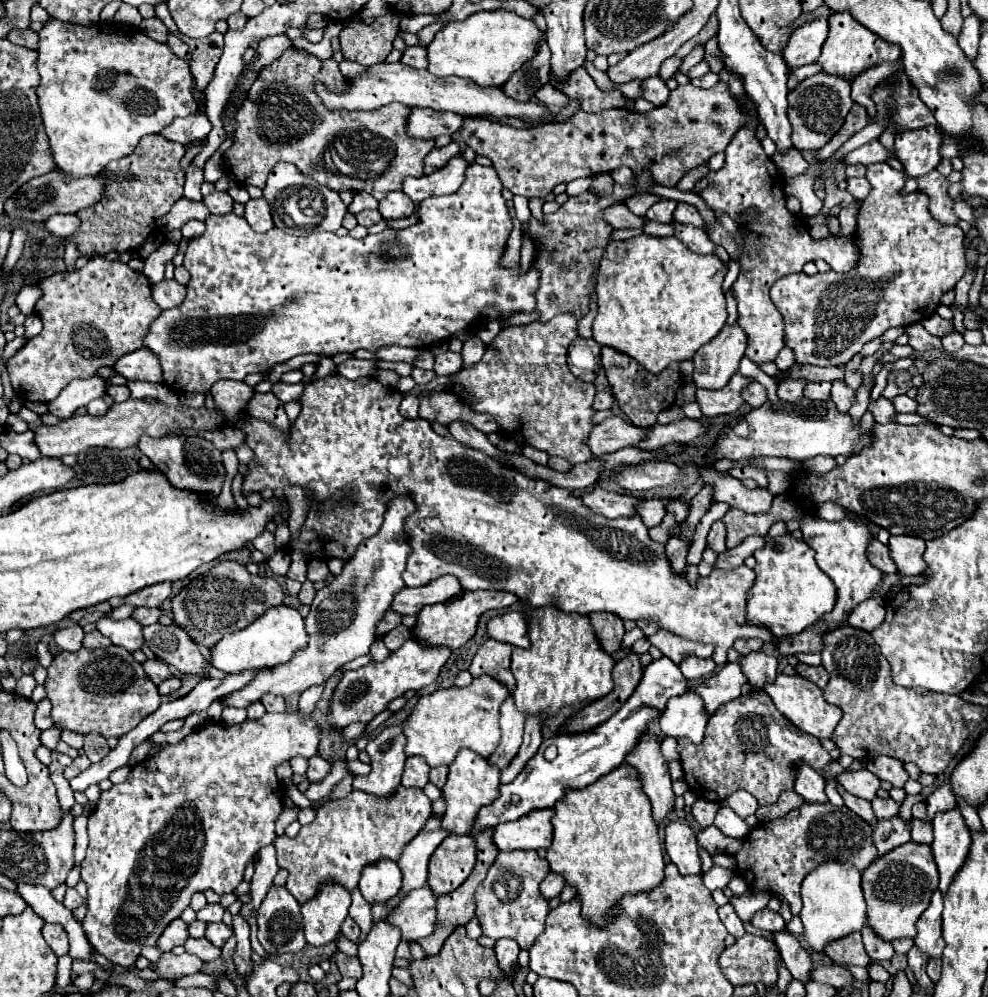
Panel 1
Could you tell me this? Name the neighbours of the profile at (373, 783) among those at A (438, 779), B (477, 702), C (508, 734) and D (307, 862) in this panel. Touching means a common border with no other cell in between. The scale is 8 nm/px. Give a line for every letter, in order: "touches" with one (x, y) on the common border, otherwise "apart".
A: apart
B: touches (405, 739)
C: apart
D: touches (374, 794)

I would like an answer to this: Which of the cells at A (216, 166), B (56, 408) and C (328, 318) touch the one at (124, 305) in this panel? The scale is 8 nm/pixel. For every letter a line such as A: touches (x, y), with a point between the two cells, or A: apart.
A: apart
B: touches (68, 384)
C: touches (150, 328)

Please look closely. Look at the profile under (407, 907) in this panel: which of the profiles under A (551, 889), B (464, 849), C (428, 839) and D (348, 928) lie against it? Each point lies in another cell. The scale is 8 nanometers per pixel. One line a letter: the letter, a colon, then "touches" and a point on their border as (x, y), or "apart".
A: apart
B: touches (432, 890)
C: touches (414, 889)
D: apart

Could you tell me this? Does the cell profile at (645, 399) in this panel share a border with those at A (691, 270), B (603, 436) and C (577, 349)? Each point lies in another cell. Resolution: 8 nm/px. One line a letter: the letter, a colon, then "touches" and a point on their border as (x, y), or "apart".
A: touches (638, 361)
B: touches (636, 424)
C: touches (600, 360)

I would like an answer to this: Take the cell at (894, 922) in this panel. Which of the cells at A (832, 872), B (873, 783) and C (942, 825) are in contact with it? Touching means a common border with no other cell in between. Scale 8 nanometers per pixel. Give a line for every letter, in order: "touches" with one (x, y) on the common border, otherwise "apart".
A: touches (863, 896)
B: apart
C: touches (936, 865)

